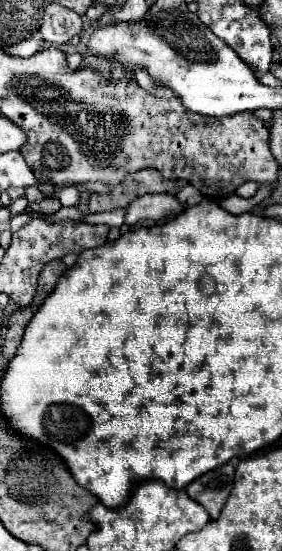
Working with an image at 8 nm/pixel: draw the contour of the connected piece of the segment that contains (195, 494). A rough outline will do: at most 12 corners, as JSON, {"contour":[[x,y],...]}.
{"contour":[[225,463],[185,491],[217,519],[231,493],[235,467]]}

